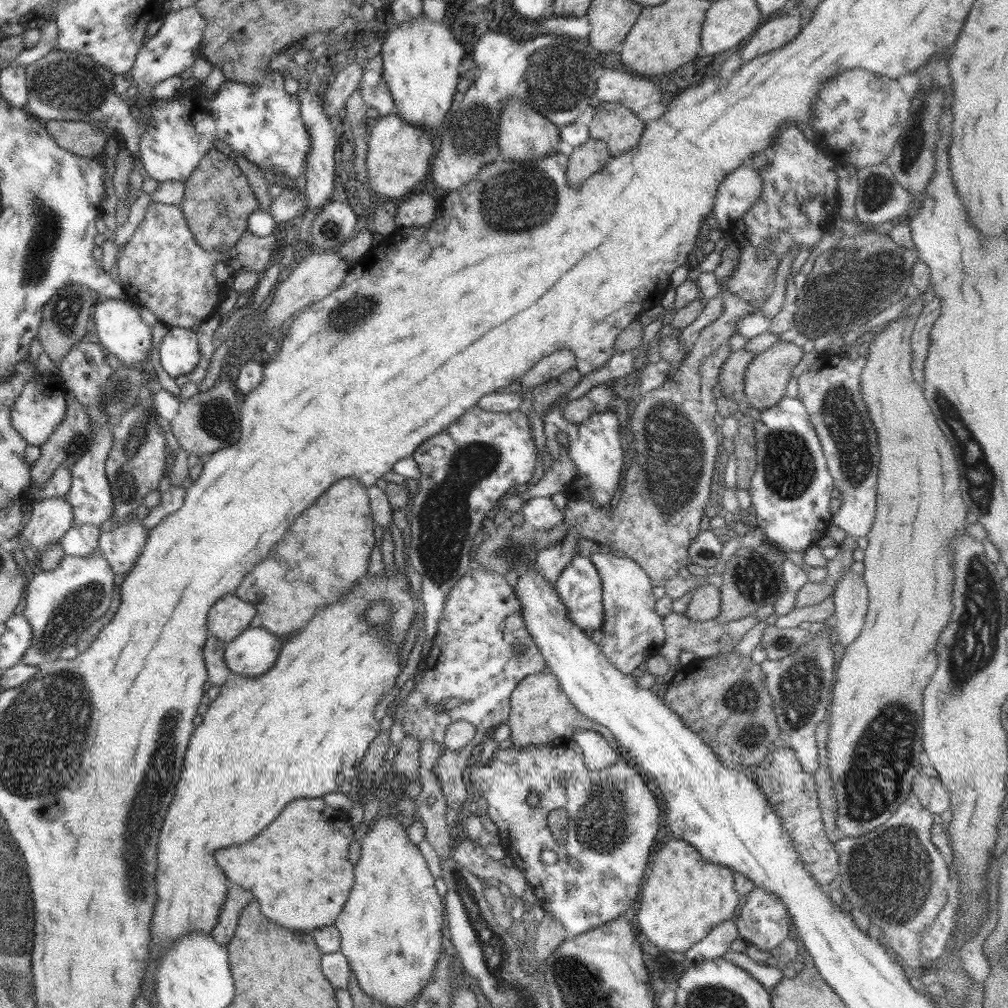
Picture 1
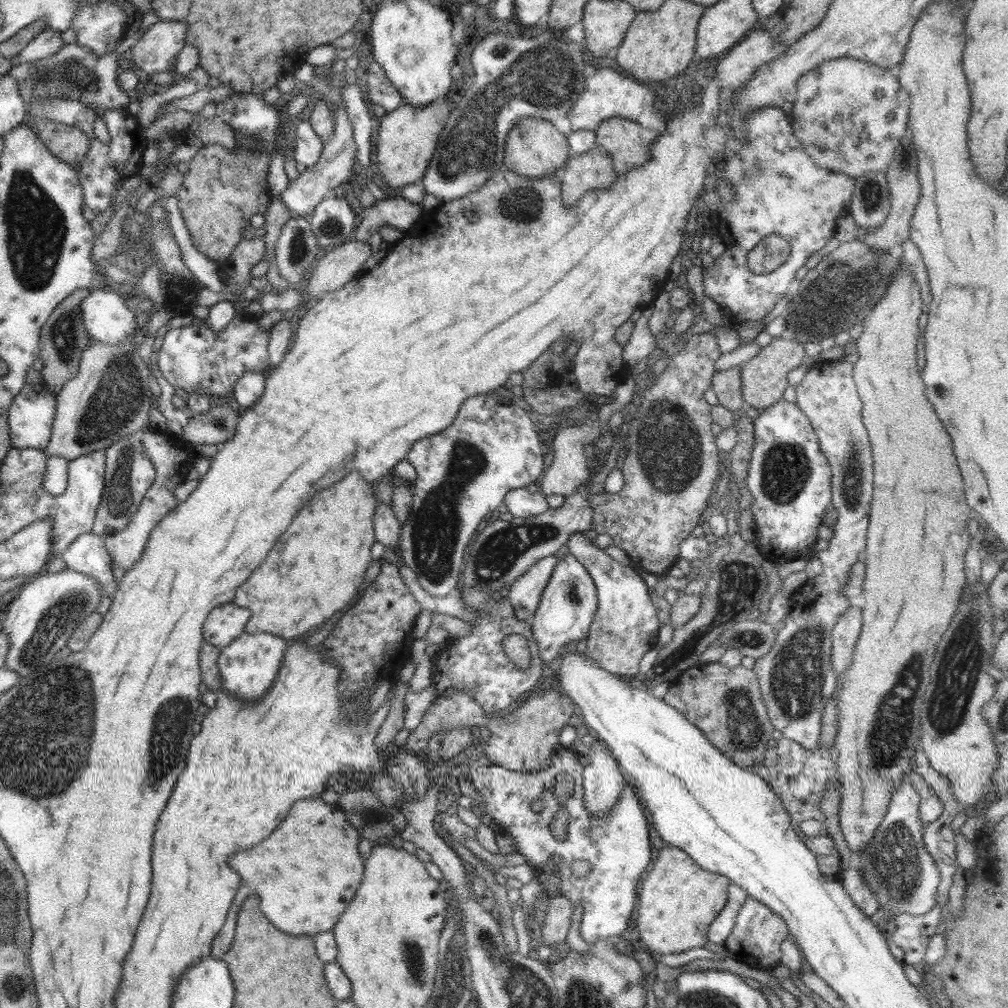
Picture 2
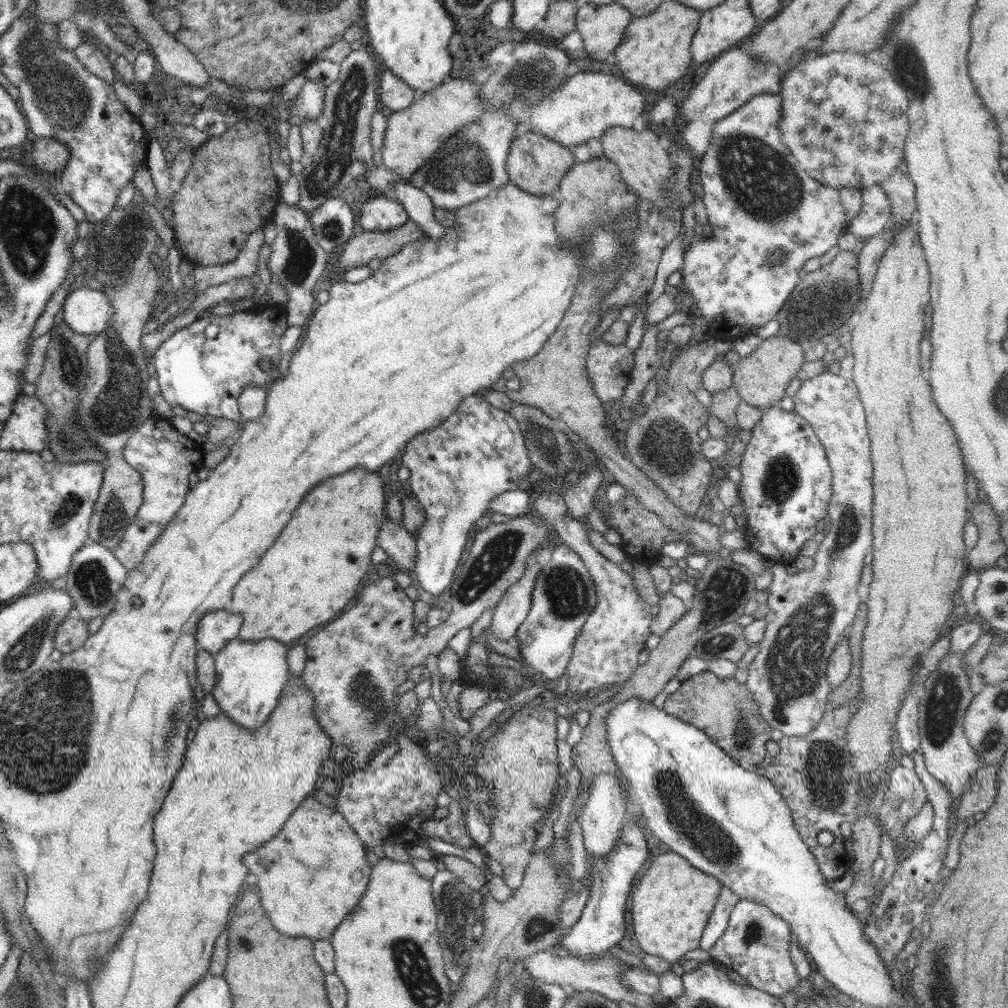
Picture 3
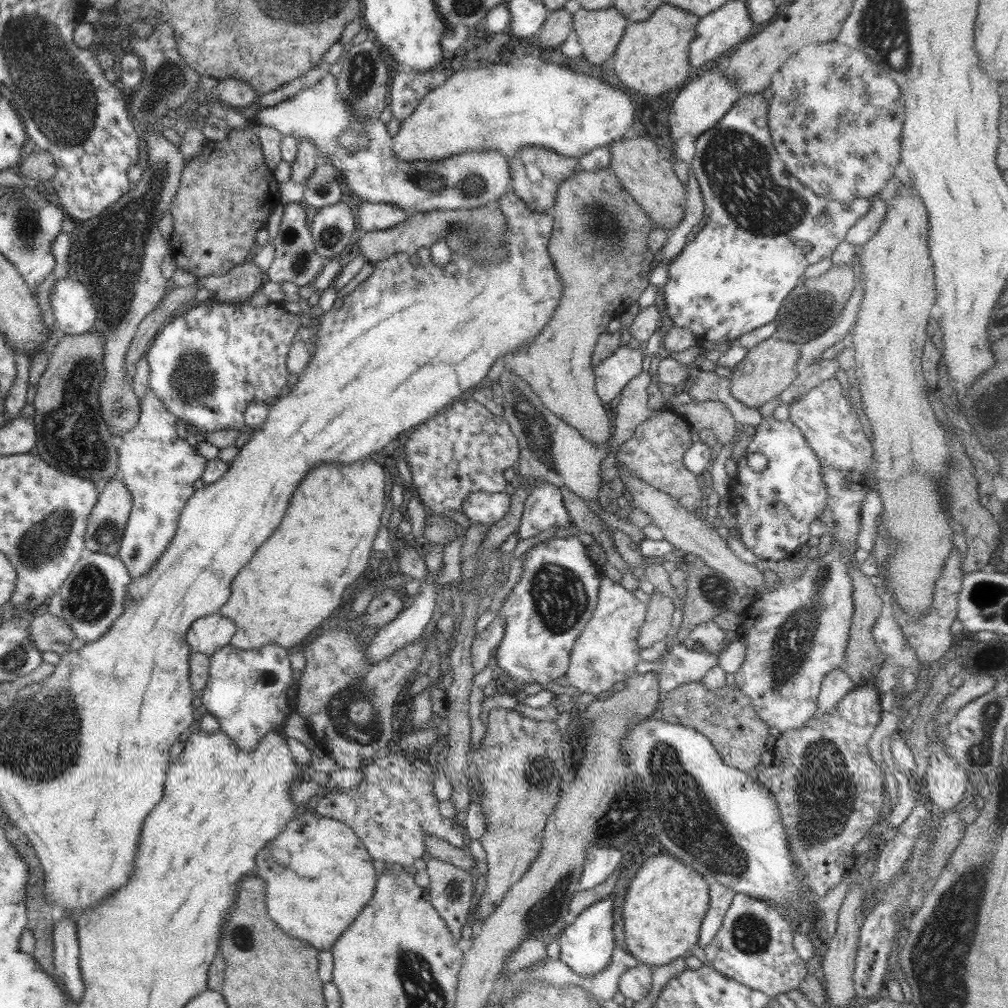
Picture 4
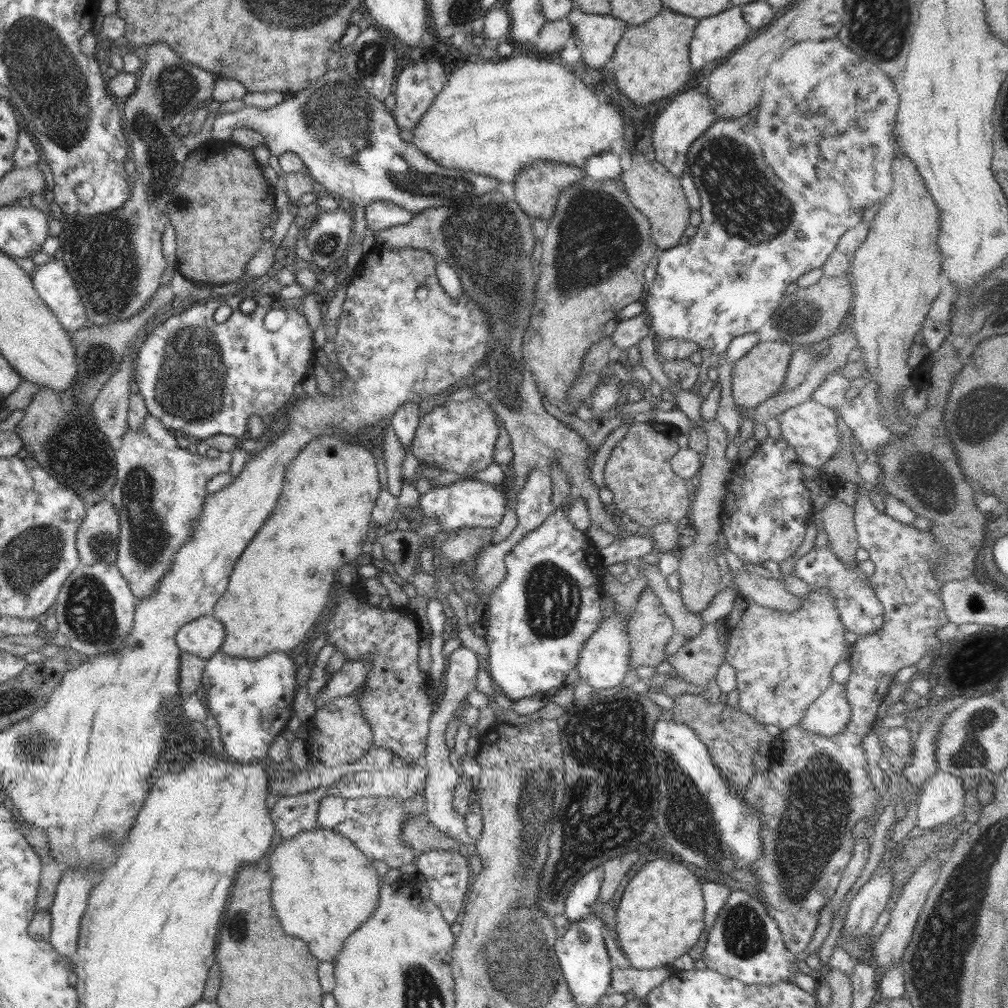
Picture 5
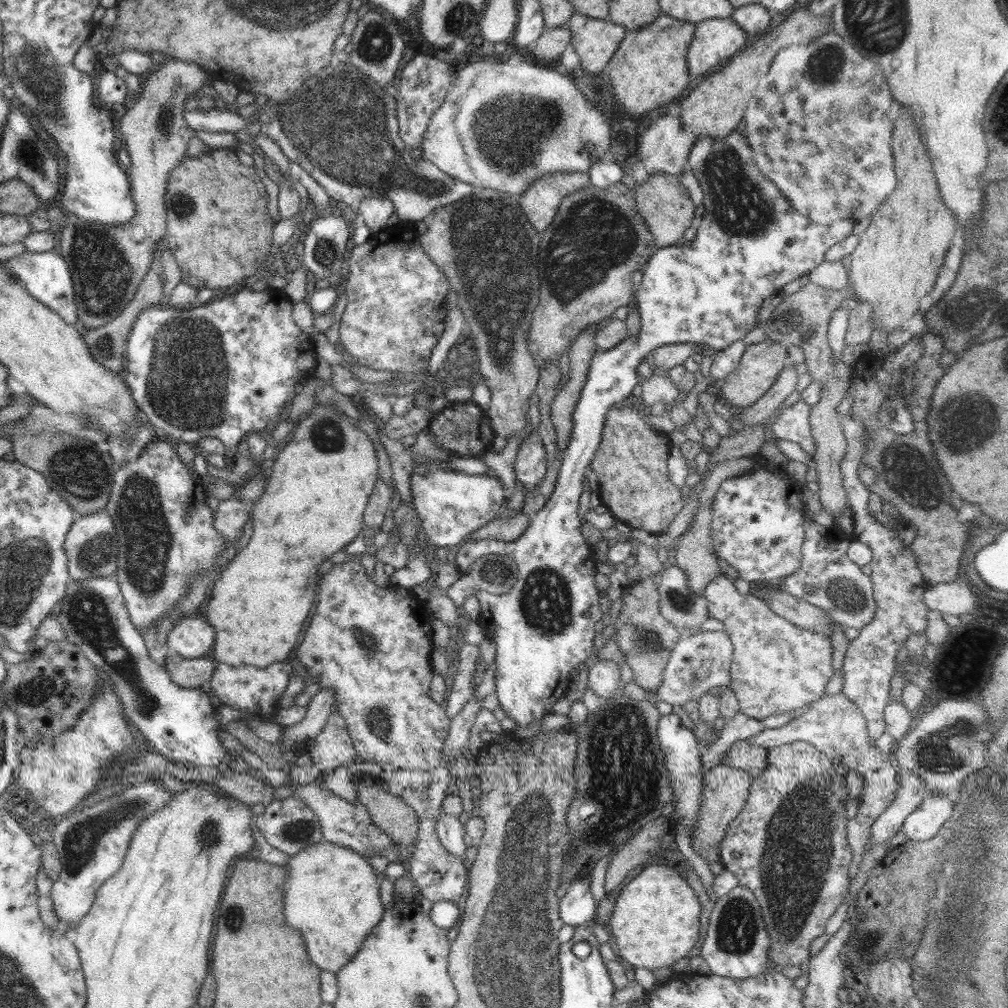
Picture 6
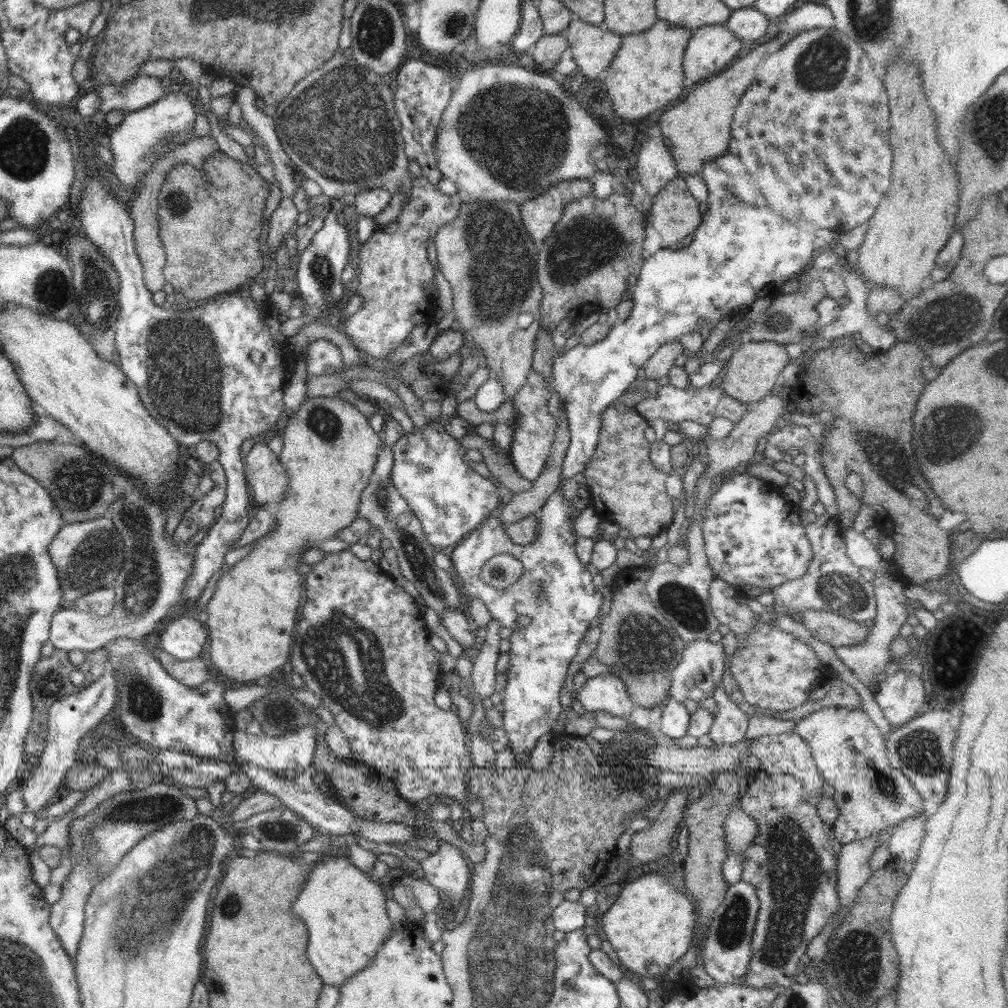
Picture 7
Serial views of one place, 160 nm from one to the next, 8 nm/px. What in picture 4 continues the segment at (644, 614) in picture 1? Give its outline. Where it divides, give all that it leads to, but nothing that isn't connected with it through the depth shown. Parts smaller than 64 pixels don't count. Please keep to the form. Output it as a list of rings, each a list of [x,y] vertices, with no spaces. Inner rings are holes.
[[[540,482],[523,504],[523,513],[517,528],[520,539],[532,538],[550,528],[576,528],[564,506],[560,488]],[[603,573],[598,596],[592,618],[575,640],[566,674],[568,686],[593,697],[610,692],[616,682],[622,682],[636,673],[639,652],[642,650],[638,646],[637,636],[647,611],[647,605],[636,598],[632,591]]]

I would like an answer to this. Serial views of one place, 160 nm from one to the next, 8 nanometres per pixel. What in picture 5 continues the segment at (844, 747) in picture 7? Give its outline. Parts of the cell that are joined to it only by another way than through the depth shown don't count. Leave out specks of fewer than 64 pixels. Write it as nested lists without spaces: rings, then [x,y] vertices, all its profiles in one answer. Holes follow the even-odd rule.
[[[833,681],[808,707],[799,726],[820,736],[838,736],[850,722],[851,716],[845,685]]]

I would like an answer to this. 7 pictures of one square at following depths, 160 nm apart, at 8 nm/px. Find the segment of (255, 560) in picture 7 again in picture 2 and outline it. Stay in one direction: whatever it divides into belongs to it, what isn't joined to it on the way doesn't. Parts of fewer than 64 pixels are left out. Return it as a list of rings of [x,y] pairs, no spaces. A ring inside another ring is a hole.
[[[356,470],[332,488],[314,494],[260,568],[236,590],[232,602],[251,612],[245,631],[302,638],[354,602],[372,562],[370,548],[377,542],[372,518],[378,500],[373,486]]]

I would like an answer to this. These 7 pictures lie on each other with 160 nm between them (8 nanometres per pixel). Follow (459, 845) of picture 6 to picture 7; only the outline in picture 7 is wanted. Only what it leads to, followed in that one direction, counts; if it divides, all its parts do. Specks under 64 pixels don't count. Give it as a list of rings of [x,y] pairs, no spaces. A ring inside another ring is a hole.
[[[450,843],[439,847],[432,860],[432,870],[426,869],[419,874],[440,892],[442,904],[454,911],[468,888],[468,880],[471,879],[469,868],[463,862],[460,850]]]

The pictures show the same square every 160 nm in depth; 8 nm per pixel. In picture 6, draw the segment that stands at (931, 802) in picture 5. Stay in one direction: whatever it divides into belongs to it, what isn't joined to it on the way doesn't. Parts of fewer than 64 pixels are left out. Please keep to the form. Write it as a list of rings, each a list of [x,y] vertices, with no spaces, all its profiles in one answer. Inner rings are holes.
[[[932,793],[906,817],[901,830],[914,842],[930,840],[955,812],[954,804],[945,796]]]

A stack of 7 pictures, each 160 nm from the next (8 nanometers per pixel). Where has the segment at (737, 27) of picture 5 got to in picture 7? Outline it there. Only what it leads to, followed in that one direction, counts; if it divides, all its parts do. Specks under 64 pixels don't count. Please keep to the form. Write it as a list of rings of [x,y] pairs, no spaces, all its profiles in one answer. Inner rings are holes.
[[[725,24],[704,25],[693,31],[683,60],[687,92],[722,73],[742,50],[741,39]]]

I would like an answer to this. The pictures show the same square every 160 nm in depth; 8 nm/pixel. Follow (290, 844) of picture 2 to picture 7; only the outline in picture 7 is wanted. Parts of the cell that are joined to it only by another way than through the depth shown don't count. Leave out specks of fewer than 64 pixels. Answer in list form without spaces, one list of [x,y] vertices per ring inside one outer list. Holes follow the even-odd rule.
[[[326,854],[308,867],[309,877],[294,902],[294,912],[304,920],[310,932],[308,942],[308,958],[314,970],[320,974],[324,984],[340,988],[345,980],[366,969],[380,951],[380,946],[390,937],[392,922],[387,916],[385,897],[381,886],[369,878],[367,873],[350,863],[348,856],[342,854]]]

